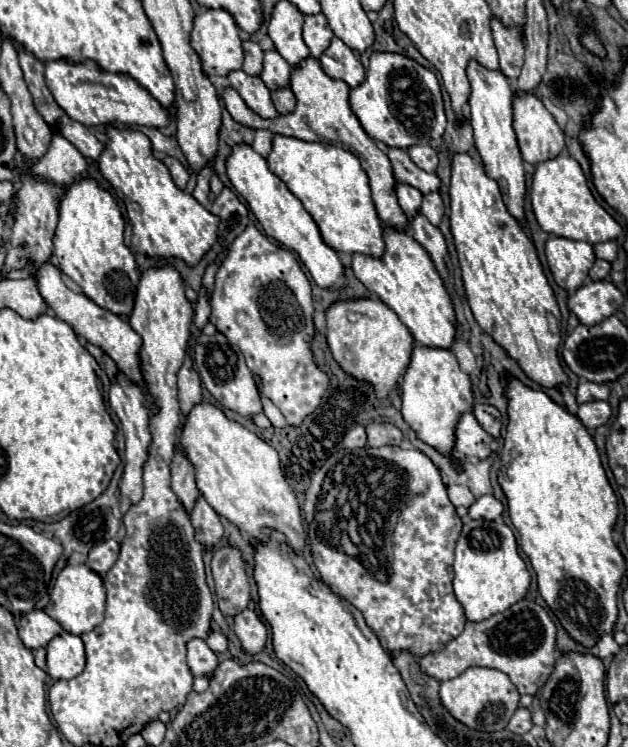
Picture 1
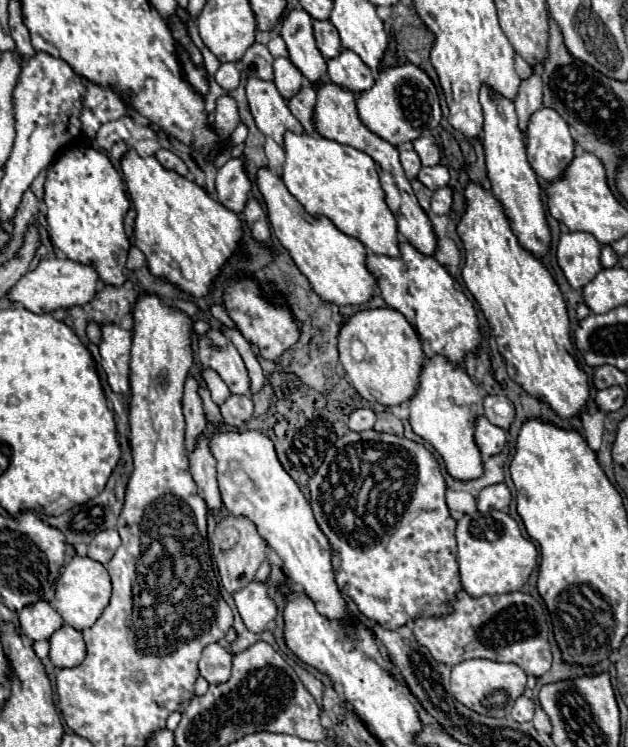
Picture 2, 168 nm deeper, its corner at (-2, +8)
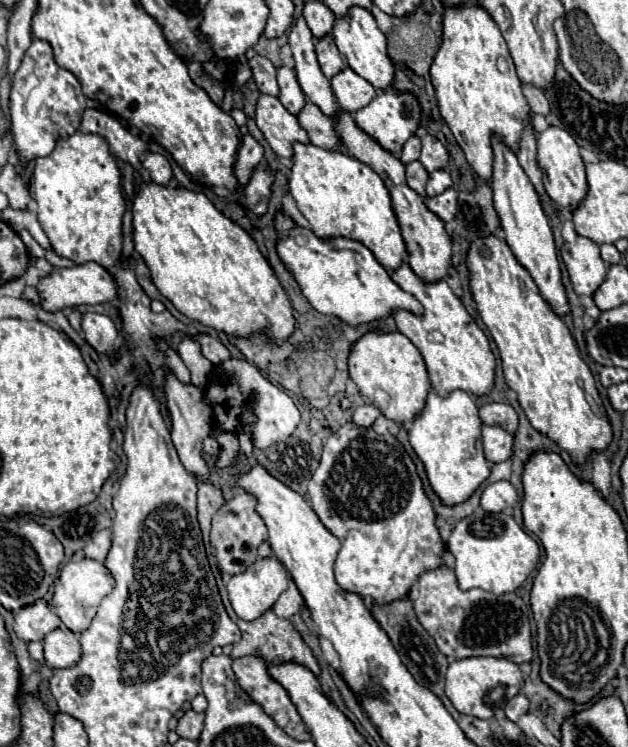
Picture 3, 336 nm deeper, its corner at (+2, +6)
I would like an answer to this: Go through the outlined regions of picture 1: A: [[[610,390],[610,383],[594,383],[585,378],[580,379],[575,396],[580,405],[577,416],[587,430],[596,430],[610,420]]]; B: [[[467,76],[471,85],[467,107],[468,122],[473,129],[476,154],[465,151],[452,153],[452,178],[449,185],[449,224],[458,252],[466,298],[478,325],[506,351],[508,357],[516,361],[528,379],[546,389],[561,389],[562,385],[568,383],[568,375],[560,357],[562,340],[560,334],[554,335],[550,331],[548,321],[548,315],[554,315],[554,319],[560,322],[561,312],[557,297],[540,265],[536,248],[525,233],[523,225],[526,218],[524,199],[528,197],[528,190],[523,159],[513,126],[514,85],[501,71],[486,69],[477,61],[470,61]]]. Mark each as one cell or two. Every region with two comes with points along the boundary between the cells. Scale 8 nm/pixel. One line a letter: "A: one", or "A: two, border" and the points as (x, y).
A: two, border (607, 400), (595, 399), (579, 404)
B: two, border (477, 154), (483, 170), (497, 184), (505, 207), (522, 223)

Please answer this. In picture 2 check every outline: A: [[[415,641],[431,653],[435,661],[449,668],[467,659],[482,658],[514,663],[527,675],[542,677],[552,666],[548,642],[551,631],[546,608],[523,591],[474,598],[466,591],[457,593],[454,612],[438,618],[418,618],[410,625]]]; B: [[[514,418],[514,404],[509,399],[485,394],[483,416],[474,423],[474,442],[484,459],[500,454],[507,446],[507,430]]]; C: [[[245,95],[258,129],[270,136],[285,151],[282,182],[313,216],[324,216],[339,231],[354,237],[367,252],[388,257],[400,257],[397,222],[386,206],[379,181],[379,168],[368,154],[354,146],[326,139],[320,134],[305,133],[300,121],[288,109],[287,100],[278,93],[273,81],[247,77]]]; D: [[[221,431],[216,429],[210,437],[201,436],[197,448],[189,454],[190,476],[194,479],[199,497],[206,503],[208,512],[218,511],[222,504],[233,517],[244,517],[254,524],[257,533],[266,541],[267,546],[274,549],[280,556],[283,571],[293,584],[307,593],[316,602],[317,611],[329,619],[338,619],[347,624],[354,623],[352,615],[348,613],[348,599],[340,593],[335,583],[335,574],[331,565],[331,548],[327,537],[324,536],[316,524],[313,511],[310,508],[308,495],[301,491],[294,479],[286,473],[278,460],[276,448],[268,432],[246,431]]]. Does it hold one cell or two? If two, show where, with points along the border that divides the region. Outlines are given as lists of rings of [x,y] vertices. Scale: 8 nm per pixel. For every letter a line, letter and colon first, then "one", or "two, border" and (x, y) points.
A: one
B: two, border (482, 416), (485, 416), (493, 424), (506, 430)
C: two, border (304, 132), (297, 133), (288, 130), (282, 137), (283, 145)
D: two, border (207, 437), (206, 447), (215, 461), (216, 482), (223, 503)

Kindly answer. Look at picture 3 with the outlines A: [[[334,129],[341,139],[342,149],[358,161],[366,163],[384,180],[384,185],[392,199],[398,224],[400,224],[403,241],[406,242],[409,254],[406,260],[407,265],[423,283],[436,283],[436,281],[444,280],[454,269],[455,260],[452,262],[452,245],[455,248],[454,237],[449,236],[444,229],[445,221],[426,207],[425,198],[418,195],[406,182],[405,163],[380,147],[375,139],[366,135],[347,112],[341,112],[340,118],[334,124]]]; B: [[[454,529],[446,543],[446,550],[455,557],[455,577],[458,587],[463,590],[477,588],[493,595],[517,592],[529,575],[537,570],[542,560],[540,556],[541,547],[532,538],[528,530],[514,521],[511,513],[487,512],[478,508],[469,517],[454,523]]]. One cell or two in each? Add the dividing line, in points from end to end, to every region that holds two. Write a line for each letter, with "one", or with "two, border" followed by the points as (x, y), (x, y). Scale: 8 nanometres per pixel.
A: one
B: one

